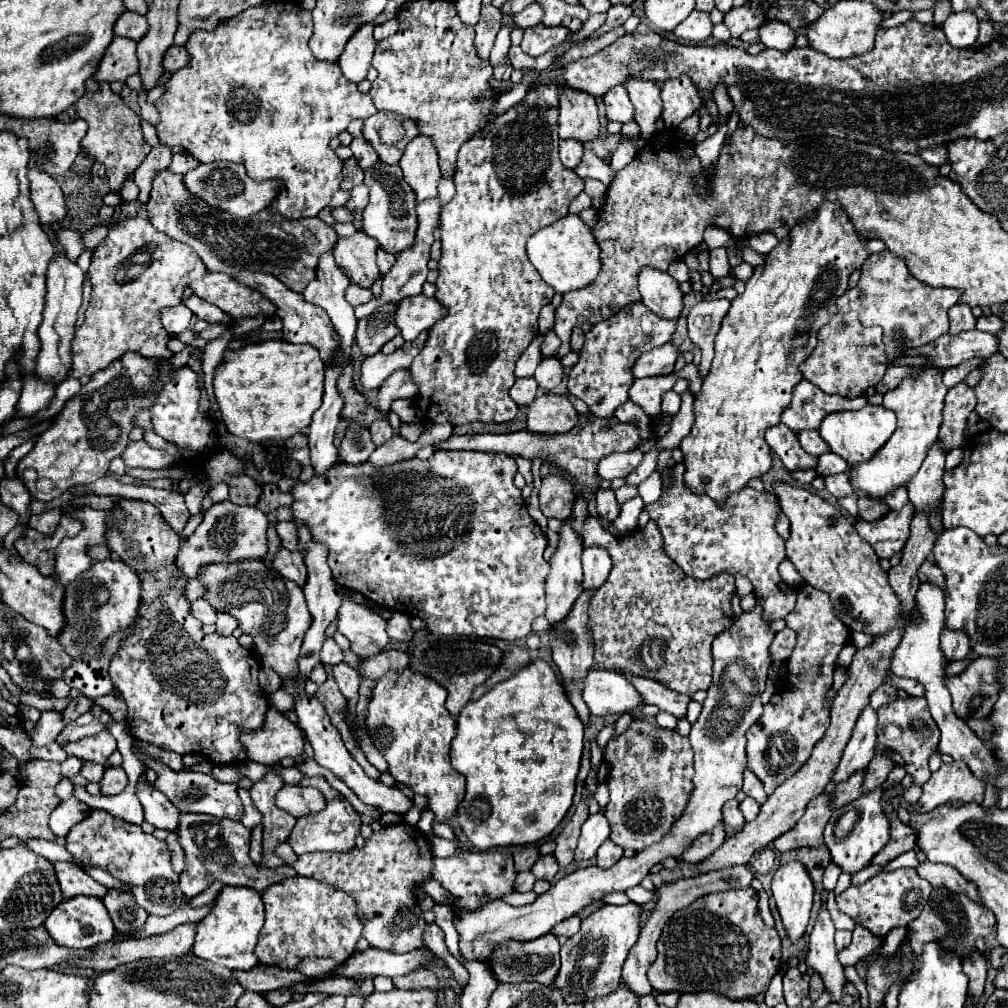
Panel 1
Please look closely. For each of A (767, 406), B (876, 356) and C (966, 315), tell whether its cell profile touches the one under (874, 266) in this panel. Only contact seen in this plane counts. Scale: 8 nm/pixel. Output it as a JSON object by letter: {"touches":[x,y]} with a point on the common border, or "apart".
{"A":{"touches":[838,298]},"B":{"touches":[868,326]},"C":{"touches":[948,315]}}

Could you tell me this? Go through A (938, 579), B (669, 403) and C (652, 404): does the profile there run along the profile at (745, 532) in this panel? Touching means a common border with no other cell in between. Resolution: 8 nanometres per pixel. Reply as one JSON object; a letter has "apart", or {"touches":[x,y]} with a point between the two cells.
{"A":"apart","B":"apart","C":"apart"}

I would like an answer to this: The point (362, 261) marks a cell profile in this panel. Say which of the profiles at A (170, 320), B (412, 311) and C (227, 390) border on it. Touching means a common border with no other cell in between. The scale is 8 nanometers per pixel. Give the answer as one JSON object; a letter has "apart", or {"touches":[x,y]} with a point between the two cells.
{"A":"apart","B":"apart","C":"apart"}

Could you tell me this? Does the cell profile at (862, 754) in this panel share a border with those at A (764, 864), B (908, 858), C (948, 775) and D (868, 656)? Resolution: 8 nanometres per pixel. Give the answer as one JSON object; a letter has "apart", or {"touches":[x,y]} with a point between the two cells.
{"A":"apart","B":"apart","C":"apart","D":{"touches":[847,741]}}

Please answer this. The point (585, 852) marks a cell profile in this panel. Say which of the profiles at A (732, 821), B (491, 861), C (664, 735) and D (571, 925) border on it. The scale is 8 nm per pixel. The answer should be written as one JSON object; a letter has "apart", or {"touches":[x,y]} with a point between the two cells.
{"A":"apart","B":"apart","C":{"touches":[607,822]},"D":"apart"}

